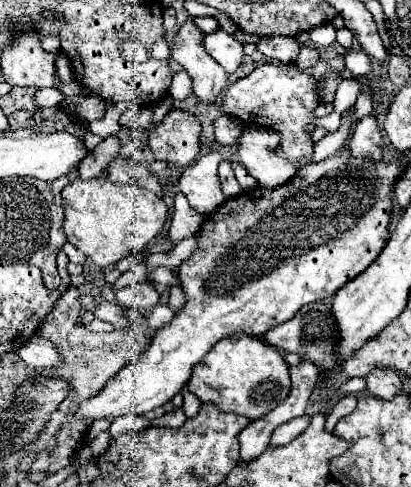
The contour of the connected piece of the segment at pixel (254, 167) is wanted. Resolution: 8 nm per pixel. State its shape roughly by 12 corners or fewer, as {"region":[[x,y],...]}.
{"region":[[249,128],[239,162],[269,190],[287,184],[297,166],[273,152],[279,134]]}

